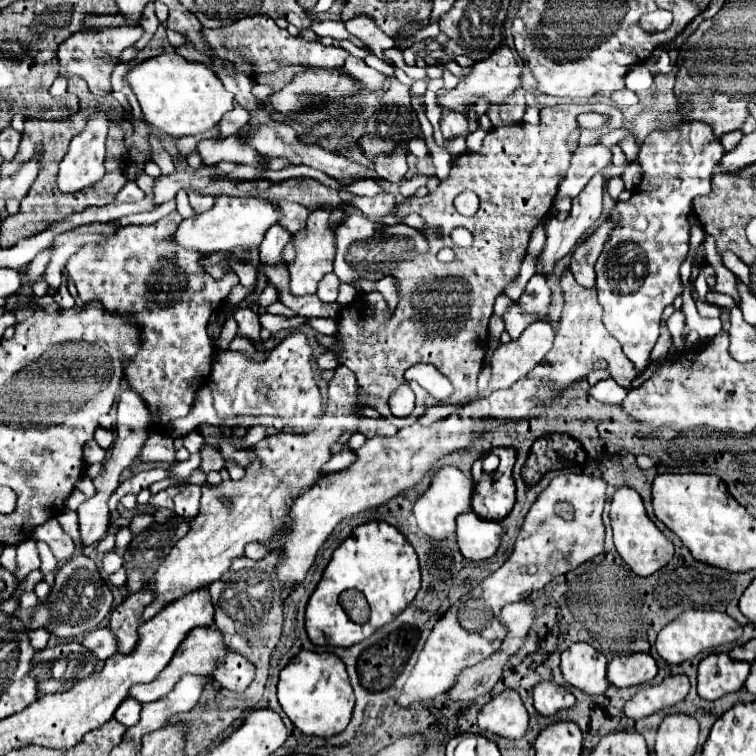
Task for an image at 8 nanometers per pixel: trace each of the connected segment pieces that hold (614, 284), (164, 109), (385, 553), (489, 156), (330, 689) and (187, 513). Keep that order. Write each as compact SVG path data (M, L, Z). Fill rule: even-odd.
M693 121L683 123L671 131L651 131L641 145L637 161L643 167L643 179L639 187L633 191L629 201L617 201L613 209L613 231L595 263L597 271L597 293L599 303L603 307L603 325L607 331L621 343L625 355L637 369L637 377L651 363L649 355L659 337L661 313L667 305L673 305L675 297L683 293L679 267L687 259L689 253L689 221L687 215L693 211L693 199L699 195L707 195L711 191L711 175L723 157L721 141L713 135L711 127L705 123Z
M177 53L143 61L129 71L125 79L139 99L145 121L173 137L203 133L215 127L221 117L233 109L233 95L223 87L219 77L207 65L187 61Z
M369 521L353 529L353 533L335 549L323 577L309 597L305 611L305 629L313 645L351 647L371 637L379 627L391 623L417 595L421 587L417 553L407 537L393 525L383 521ZM347 589L359 589L371 607L371 615L365 623L353 623L339 605L339 593Z
M555 105L555 107L545 107L541 109L541 125L527 125L527 123L519 123L519 125L507 125L507 127L499 127L493 129L485 141L483 147L479 149L479 153L463 153L459 157L453 159L451 165L451 173L445 181L439 183L437 191L427 193L425 197L409 197L403 199L397 205L397 223L403 223L403 217L409 213L417 213L423 217L425 225L421 229L421 235L427 237L431 251L423 257L413 257L407 261L401 261L393 271L391 277L397 279L397 291L399 291L399 303L415 303L415 299L427 297L431 293L431 283L435 283L435 275L451 275L451 279L459 279L459 287L463 287L463 291L459 293L467 293L465 297L469 297L469 307L471 307L471 315L459 323L459 335L463 335L463 339L455 339L455 387L463 387L463 395L475 395L477 393L477 375L483 367L483 359L487 353L487 323L489 317L493 313L493 303L495 297L499 293L503 293L503 287L507 287L511 281L517 279L519 275L519 267L527 255L527 245L531 239L533 229L545 219L545 215L549 215L551 205L555 201L557 195L557 187L559 187L559 173L567 171L569 161L571 161L571 151L567 151L567 135L571 131L575 131L579 127L577 123L577 115L585 113L585 111L603 111L603 115L607 117L607 123L597 129L597 131L581 131L581 139L583 145L593 145L599 141L599 137L603 133L609 133L617 127L621 127L623 119L621 119L621 111L609 105ZM471 189L477 193L479 197L479 211L475 213L475 217L471 219L461 219L461 215L457 213L457 209L453 207L453 199L465 191ZM441 225L443 227L443 237L437 237L433 233L425 233L425 229L429 227L431 231L435 231L435 227ZM455 227L465 227L467 231L471 231L473 235L473 245L467 249L457 247L457 255L451 263L437 263L437 253L441 251L441 247L455 247L451 241L451 231Z
M315 651L297 653L281 671L277 683L277 697L283 711L293 721L293 725L299 727L305 735L317 737L321 735L331 737L341 733L349 725L355 705L345 663L335 653L315 653Z
M186 484L174 498L174 512L179 517L194 518L200 508L201 486Z

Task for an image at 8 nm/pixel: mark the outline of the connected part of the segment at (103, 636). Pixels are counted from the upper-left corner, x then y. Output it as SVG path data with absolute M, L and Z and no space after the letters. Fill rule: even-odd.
M109 629L91 631L91 633L87 633L83 637L81 643L83 643L83 647L87 651L91 651L101 661L105 661L111 655L115 655L115 637L111 637L111 631Z

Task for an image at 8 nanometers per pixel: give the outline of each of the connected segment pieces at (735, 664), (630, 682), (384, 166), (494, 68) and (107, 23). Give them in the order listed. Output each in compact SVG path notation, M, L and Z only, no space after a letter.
M711 653L699 663L697 691L703 699L715 701L727 693L739 691L747 675L749 675L747 661L729 659L727 653Z
M631 653L615 657L609 663L607 679L615 687L633 687L647 683L657 675L657 663L649 653Z
M397 149L391 157L385 157L385 159L375 159L373 161L373 169L377 173L379 179L385 179L385 181L403 181L405 179L405 171L407 171L407 157L405 157L405 149Z
M503 45L489 59L477 61L473 65L471 73L467 73L465 79L459 81L457 87L451 89L451 91L447 91L445 95L437 97L435 103L441 109L451 109L451 111L457 111L457 109L463 109L463 107L471 107L479 99L485 99L489 105L495 105L495 103L503 103L503 97L511 95L519 85L521 85L521 67L517 65L511 49L507 45Z
M87 15L83 27L95 27L95 29L105 29L105 27L121 27L125 25L121 15Z

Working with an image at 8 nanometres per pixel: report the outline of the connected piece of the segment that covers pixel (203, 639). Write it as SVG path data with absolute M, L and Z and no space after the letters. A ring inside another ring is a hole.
M207 627L207 629L195 629L191 631L191 635L187 635L187 639L179 645L179 651L173 655L171 663L157 675L155 681L147 683L147 685L133 685L129 689L129 697L139 701L139 703L149 703L149 701L157 701L159 697L167 695L167 691L171 691L171 687L183 677L183 675L211 675L211 671L215 669L215 655L221 655L223 651L227 651L227 647L223 647L223 639L219 635L219 631L215 631L215 627Z

